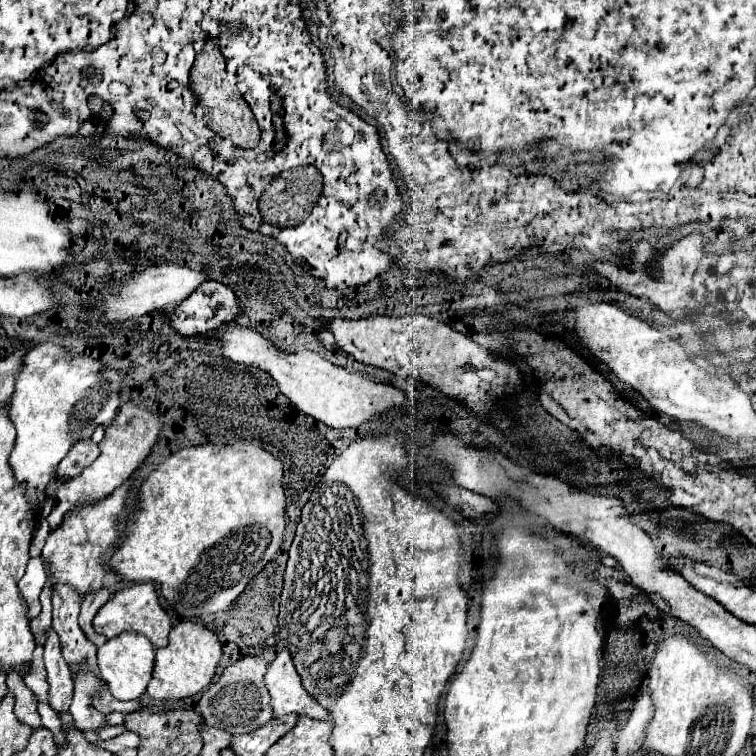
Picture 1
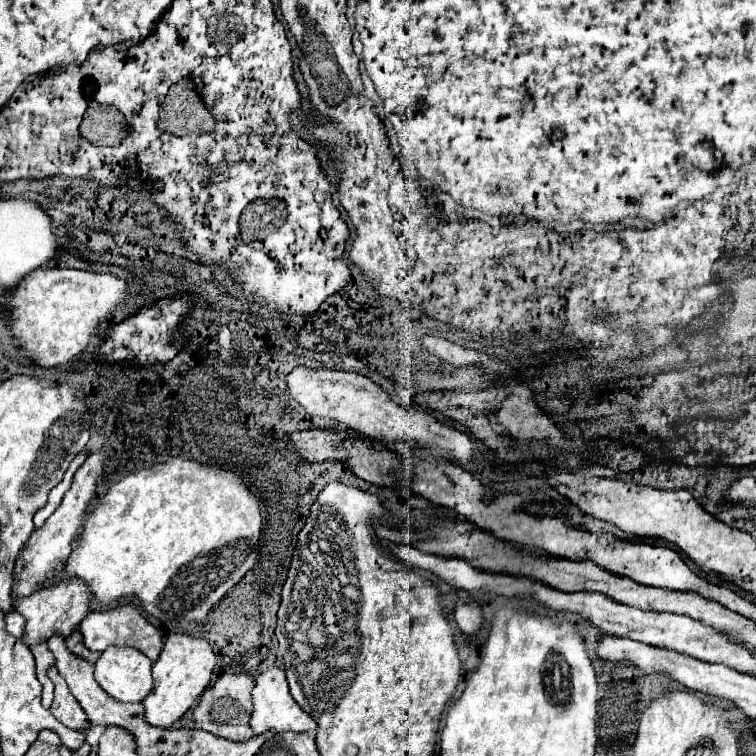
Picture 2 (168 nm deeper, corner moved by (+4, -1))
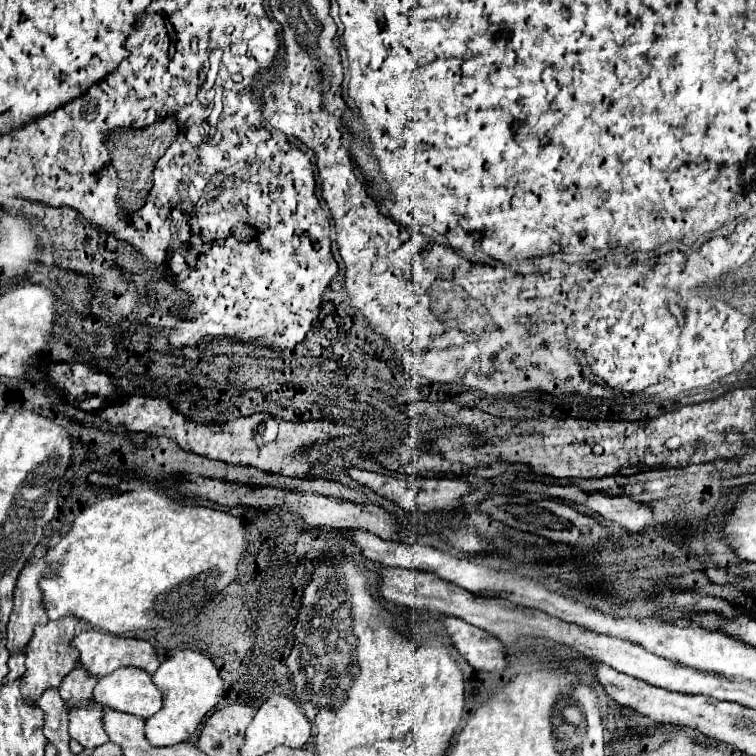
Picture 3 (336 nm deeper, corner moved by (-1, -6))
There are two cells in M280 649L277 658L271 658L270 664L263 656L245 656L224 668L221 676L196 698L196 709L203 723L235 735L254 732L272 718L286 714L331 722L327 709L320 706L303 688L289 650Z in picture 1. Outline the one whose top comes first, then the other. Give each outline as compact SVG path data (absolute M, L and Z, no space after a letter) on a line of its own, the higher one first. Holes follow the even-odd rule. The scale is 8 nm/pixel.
M280 649L277 658L271 658L264 677L273 717L296 714L297 717L331 722L327 709L320 706L303 688L289 650Z
M245 656L232 663L197 696L196 709L207 726L220 728L231 735L251 733L274 718L269 692L264 684L269 664L263 656Z

